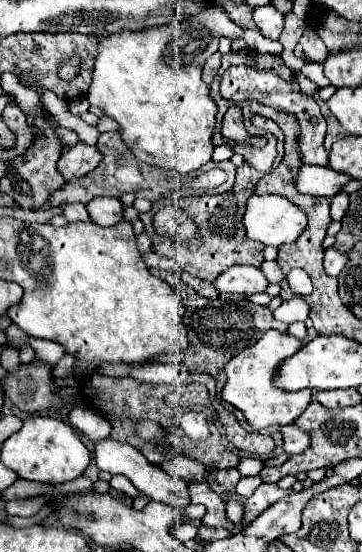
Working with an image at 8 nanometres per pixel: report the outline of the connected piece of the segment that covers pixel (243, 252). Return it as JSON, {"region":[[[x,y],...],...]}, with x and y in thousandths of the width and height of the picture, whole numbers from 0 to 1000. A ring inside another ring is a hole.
{"region":[[[674,293],[663,304],[652,304],[652,330],[646,330],[646,341],[635,344],[635,359],[575,359],[575,351],[558,351],[558,355],[497,359],[481,366],[481,373],[503,377],[536,399],[536,406],[547,406],[547,413],[564,420],[564,446],[552,453],[541,453],[536,460],[481,460],[475,464],[486,471],[486,482],[497,493],[519,493],[541,504],[591,511],[597,500],[613,496],[613,489],[624,489],[646,478],[685,478],[685,475],[657,475],[657,471],[696,471],[696,482],[702,478],[724,482],[713,475],[729,475],[729,464],[724,464],[729,442],[685,435],[674,406],[669,406],[680,362],[702,351],[702,337],[718,322],[724,322],[724,312],[702,308],[696,301],[685,301]]]}

